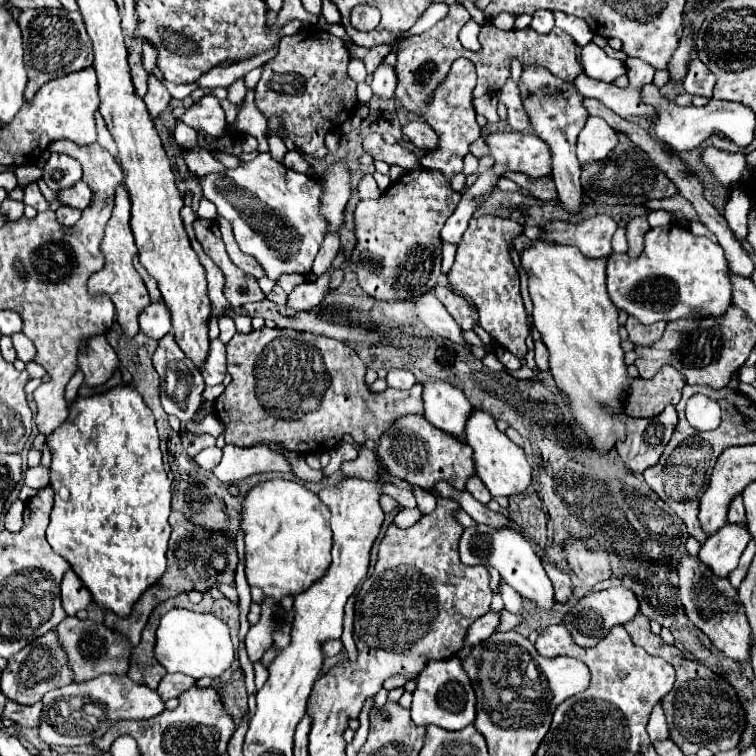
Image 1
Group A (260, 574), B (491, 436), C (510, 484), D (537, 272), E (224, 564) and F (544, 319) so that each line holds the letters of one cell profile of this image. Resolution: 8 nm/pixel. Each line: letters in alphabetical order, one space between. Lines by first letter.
A
B C
D F
E

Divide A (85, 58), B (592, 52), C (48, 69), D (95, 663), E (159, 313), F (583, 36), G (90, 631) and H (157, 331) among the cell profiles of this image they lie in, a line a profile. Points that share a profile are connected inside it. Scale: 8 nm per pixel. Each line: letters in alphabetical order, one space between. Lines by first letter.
A C
B
D G
E H
F

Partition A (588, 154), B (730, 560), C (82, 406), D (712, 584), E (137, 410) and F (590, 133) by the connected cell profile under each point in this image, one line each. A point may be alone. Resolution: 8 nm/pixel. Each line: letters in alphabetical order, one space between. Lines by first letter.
A F
B
C E
D

